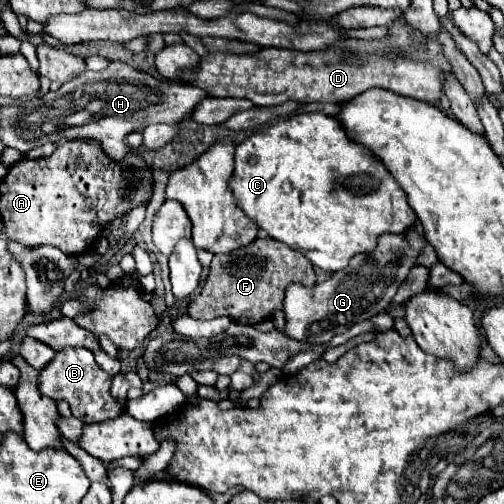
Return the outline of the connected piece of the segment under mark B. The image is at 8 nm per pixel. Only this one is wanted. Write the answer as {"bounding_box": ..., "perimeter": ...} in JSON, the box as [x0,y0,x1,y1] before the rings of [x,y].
{"bounding_box":[38,347,124,423],"perimeter":[[[68,347],[66,351],[58,351],[54,359],[40,371],[38,377],[40,393],[54,401],[58,399],[68,401],[72,415],[78,417],[82,423],[102,423],[122,415],[124,407],[110,395],[110,385],[112,377],[106,375],[106,371],[102,371],[96,365],[94,355],[78,347]]]}

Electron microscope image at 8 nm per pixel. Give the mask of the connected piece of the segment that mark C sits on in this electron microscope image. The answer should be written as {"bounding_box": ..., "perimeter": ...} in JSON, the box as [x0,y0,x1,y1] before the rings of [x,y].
{"bounding_box":[230,111,418,273],"perimeter":[[[320,111],[292,115],[238,143],[236,169],[230,187],[242,211],[250,215],[260,229],[286,243],[294,251],[306,255],[316,267],[330,273],[346,267],[356,253],[368,255],[374,251],[380,235],[406,235],[406,231],[418,219],[406,201],[406,193],[388,173],[384,163],[376,159],[364,145],[348,139],[338,117],[324,115]]]}

